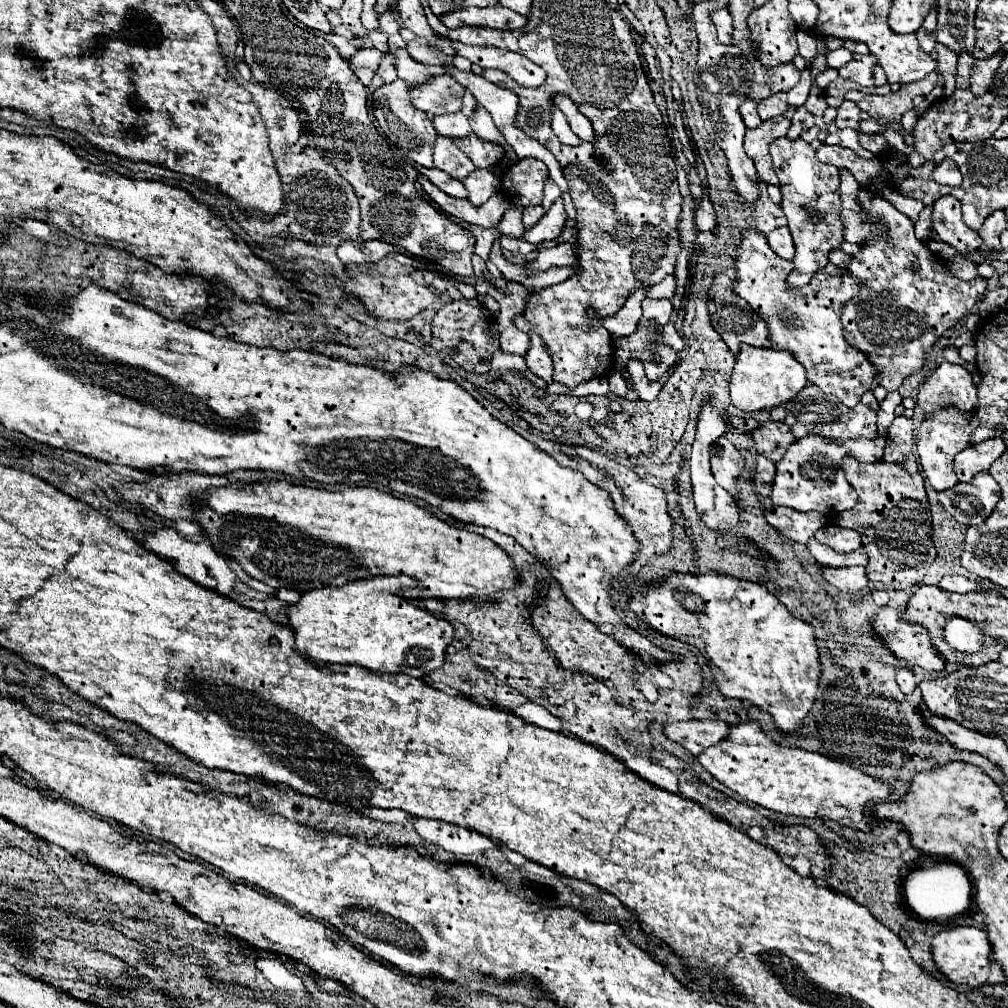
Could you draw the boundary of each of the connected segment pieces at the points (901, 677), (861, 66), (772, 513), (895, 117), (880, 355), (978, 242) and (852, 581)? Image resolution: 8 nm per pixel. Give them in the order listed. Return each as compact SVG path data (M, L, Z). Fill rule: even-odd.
M902 667L902 669L896 671L896 681L900 685L900 691L904 691L904 695L910 695L916 689L914 673L908 667Z
M854 53L852 61L846 63L844 67L840 67L838 71L840 71L840 77L844 77L844 79L856 81L862 87L874 87L874 73L872 73L872 69L874 69L876 63L878 63L878 59L872 53L868 53L868 55Z
M768 507L764 511L764 517L776 531L796 543L808 543L808 539L826 525L824 515L806 515L790 511L786 507Z
M930 73L920 81L906 83L898 91L892 91L888 95L868 95L862 91L848 91L844 97L848 101L854 101L862 111L866 111L870 117L882 117L888 121L888 125L898 123L906 111L910 111L914 105L914 97L928 95L938 83L938 75Z
M868 189L858 191L856 197L858 197L858 205L874 221L878 221L884 227L884 231L878 231L860 249L860 253L852 257L848 271L852 275L858 275L858 279L864 281L864 287L858 293L858 297L854 297L842 309L842 323L844 323L844 331L846 331L846 341L850 341L850 345L858 347L860 351L864 351L866 357L870 359L870 363L874 363L880 369L880 375L878 375L880 385L886 391L896 391L906 377L910 377L922 369L924 363L920 363L920 355L930 353L934 343L950 327L954 327L964 315L968 315L972 311L978 297L982 297L986 293L986 281L984 279L974 279L974 281L954 279L950 273L946 273L944 263L934 253L930 253L930 249L922 241L918 241L914 237L914 227L912 227L910 219L906 215L902 215L900 211L896 211L896 207L892 203L874 195Z
M944 195L932 207L932 233L926 241L940 241L952 245L958 253L974 253L982 249L982 239L976 231L970 231L962 221L962 209L952 195Z
M824 567L822 577L842 593L858 593L868 587L864 567Z

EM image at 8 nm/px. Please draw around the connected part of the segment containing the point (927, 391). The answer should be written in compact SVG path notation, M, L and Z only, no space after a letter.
M940 363L936 371L920 385L916 403L924 413L938 411L938 407L946 407L950 403L970 411L976 407L976 397L976 385L964 367Z

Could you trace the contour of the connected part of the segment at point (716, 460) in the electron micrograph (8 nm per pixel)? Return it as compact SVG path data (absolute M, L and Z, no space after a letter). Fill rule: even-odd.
M720 437L714 443L714 447L710 447L710 463L712 463L714 479L726 491L730 491L730 495L736 495L738 493L736 481L740 471L744 469L744 459L726 437Z

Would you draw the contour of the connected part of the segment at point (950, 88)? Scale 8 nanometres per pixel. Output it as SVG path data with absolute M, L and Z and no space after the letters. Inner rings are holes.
M936 47L936 51L938 51L938 73L944 79L944 97L950 97L954 93L958 55L954 55L952 51L946 51L946 47Z

